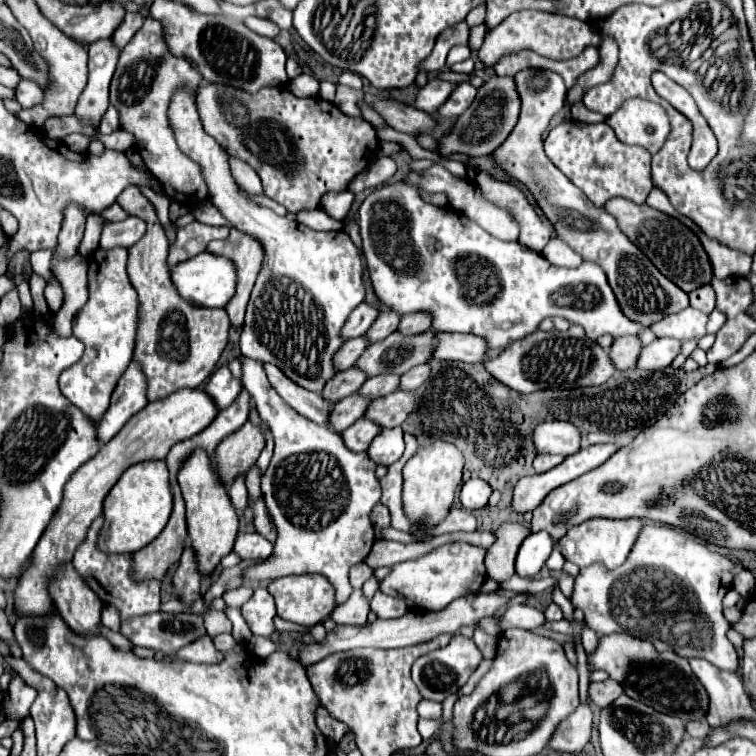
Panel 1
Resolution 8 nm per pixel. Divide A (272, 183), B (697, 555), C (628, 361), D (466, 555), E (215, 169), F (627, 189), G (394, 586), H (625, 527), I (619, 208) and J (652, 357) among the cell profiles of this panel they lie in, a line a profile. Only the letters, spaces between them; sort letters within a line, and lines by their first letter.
A
B
C
D G
E
F
H
I
J

